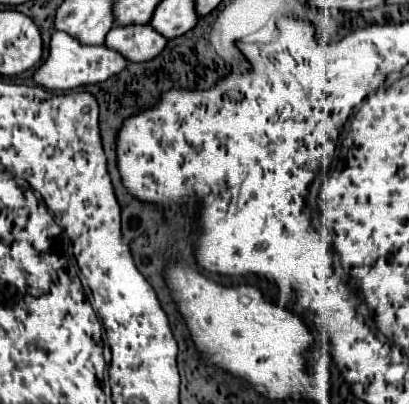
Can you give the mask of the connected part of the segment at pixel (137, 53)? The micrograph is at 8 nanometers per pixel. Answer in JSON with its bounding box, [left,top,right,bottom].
[107,23,167,61]

